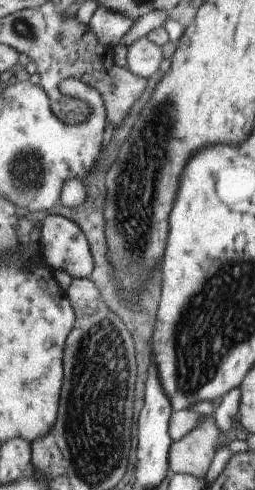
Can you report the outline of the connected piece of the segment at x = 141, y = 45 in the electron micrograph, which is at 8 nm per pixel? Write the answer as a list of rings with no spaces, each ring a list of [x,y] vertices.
[[[144,37],[126,48],[125,67],[132,75],[146,80],[158,69],[161,59],[160,48]]]

